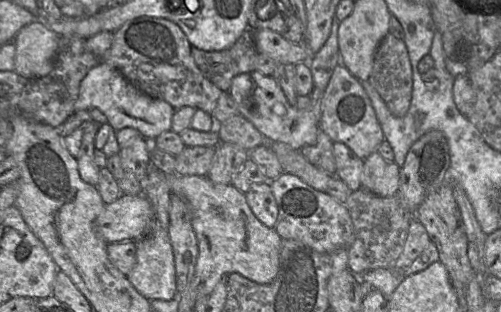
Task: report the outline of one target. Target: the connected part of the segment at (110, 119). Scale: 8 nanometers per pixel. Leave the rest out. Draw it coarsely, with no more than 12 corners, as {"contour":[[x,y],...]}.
{"contour":[[101,60],[81,81],[75,111],[96,108],[115,131],[147,140],[170,131],[170,104]]}

